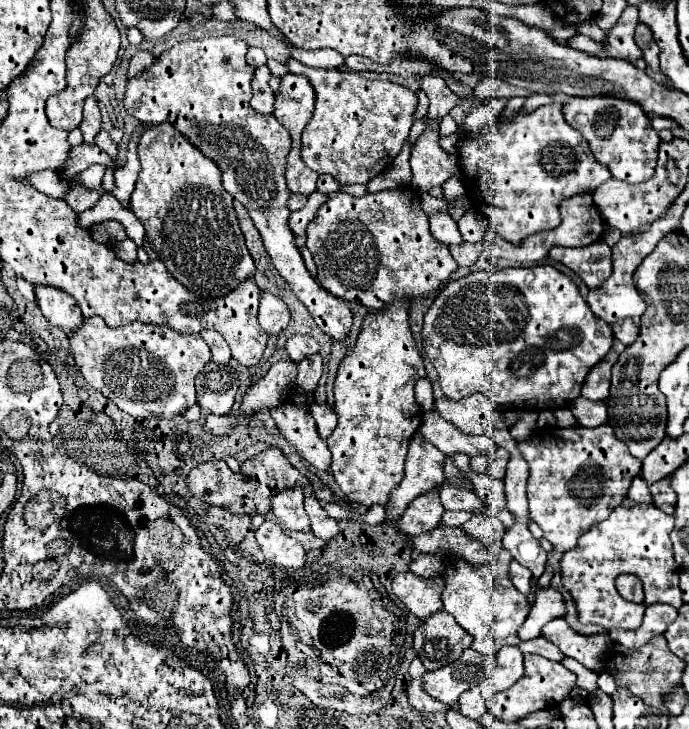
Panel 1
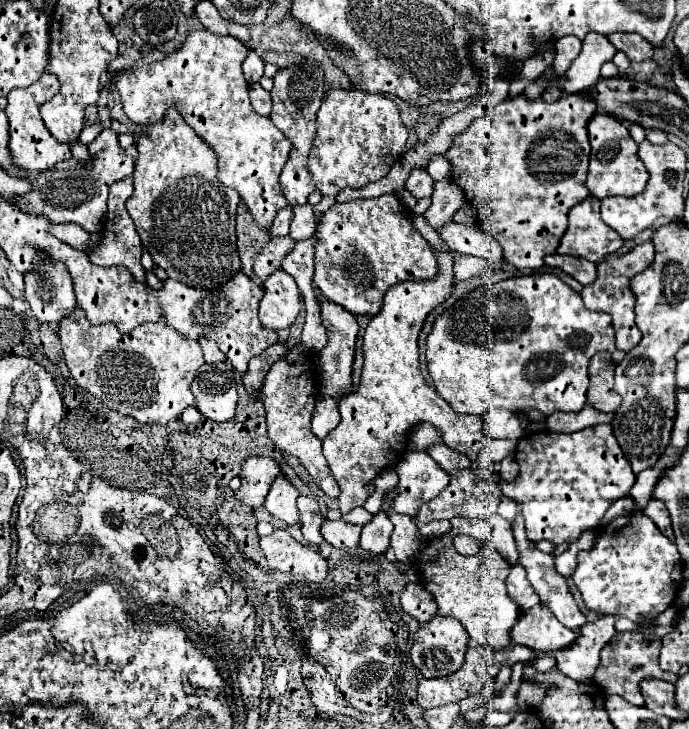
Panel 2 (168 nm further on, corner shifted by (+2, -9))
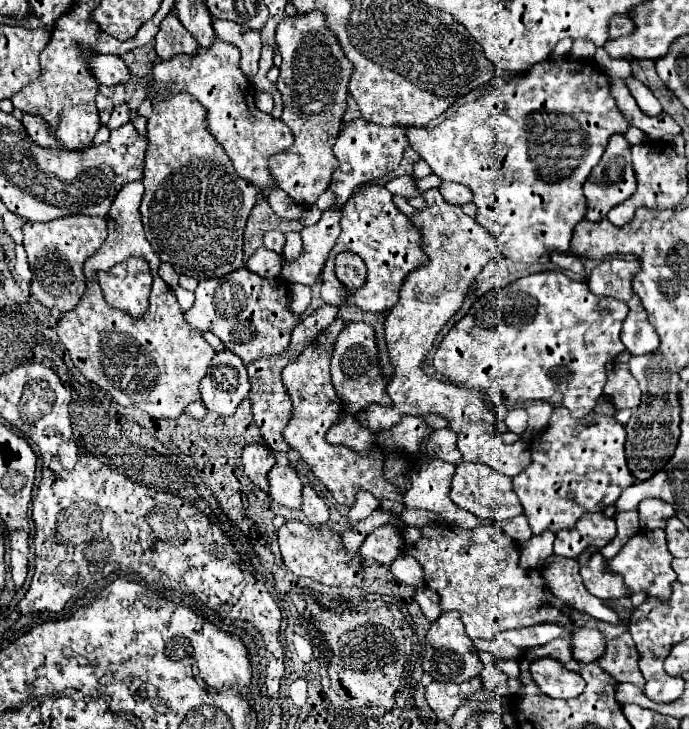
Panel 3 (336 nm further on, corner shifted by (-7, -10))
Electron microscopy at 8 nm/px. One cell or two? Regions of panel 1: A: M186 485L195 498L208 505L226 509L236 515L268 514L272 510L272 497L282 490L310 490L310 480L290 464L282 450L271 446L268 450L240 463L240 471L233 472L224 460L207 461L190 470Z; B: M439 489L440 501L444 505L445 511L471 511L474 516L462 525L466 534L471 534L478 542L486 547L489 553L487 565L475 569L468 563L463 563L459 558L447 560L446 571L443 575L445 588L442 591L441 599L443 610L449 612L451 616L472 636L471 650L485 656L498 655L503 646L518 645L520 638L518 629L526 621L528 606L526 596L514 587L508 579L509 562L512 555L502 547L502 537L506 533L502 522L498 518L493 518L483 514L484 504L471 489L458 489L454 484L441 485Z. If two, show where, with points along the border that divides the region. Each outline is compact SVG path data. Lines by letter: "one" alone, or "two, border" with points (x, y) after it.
A: one
B: one

